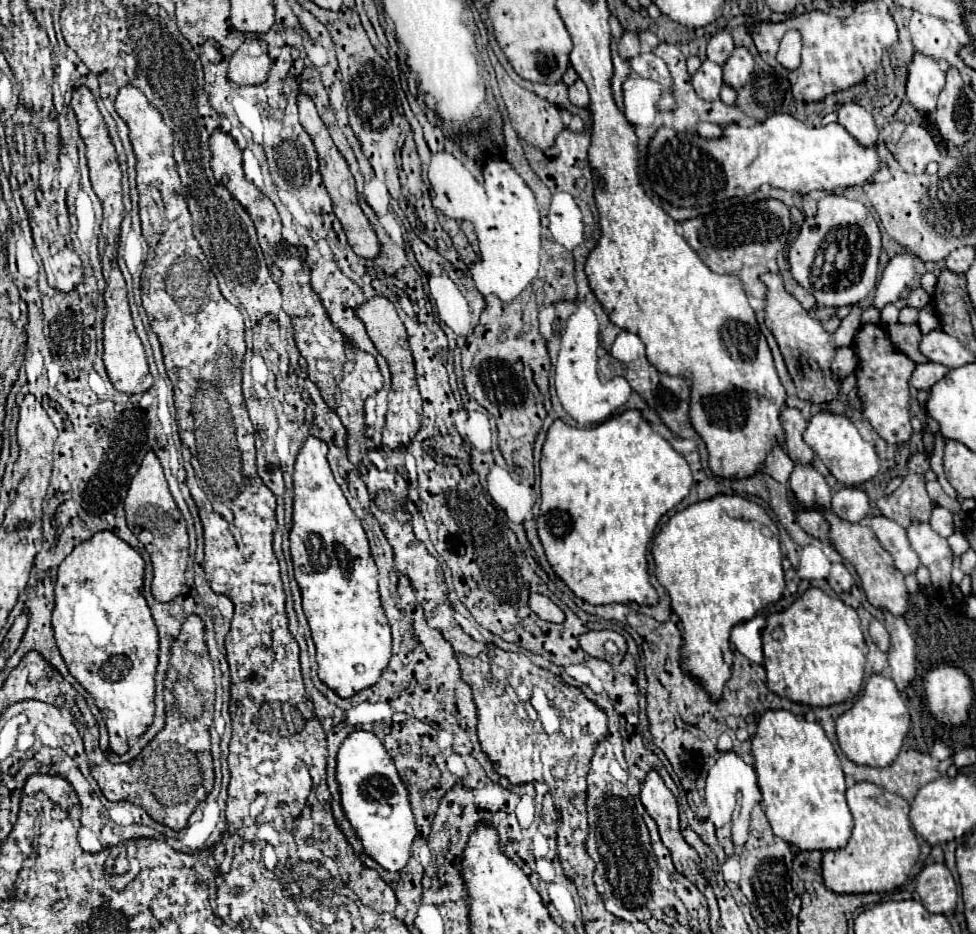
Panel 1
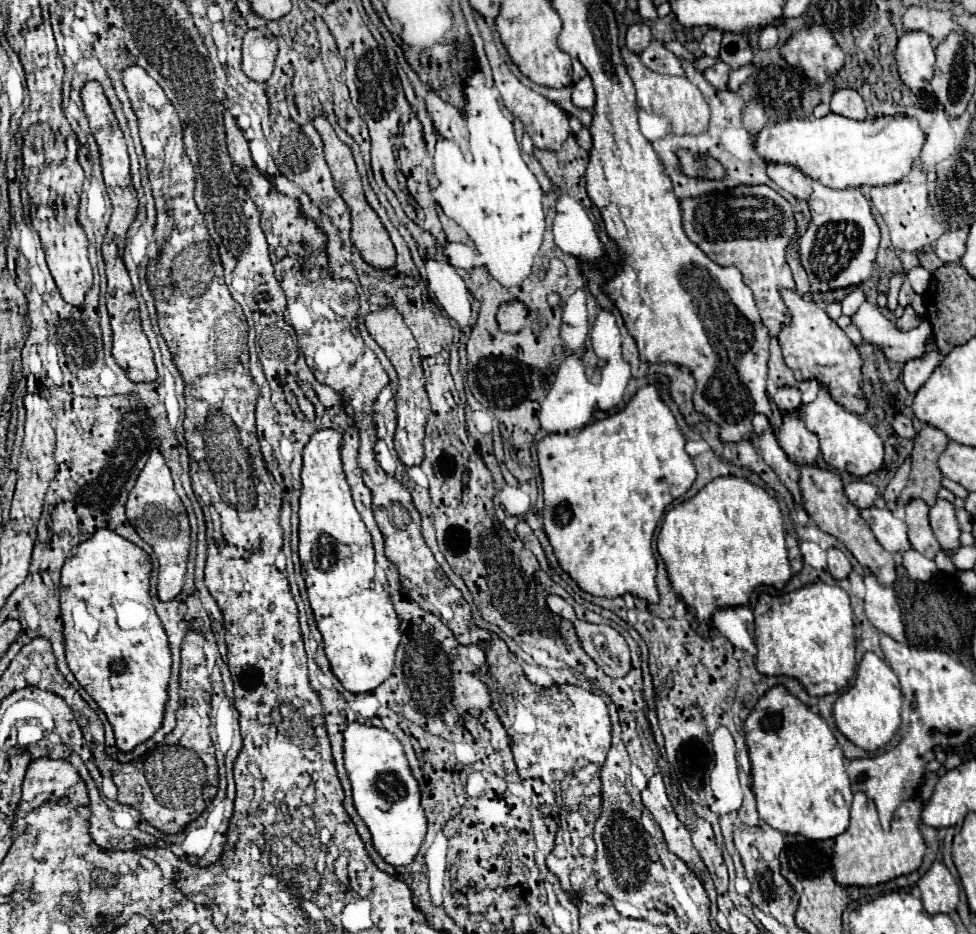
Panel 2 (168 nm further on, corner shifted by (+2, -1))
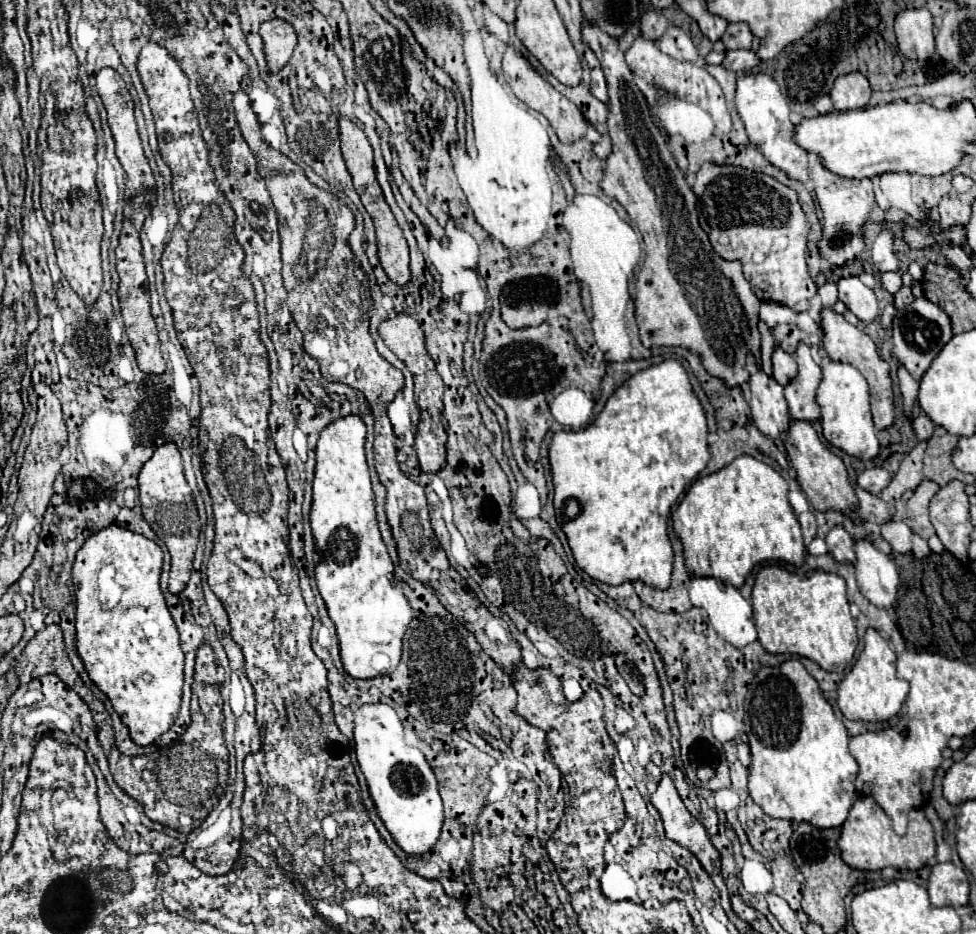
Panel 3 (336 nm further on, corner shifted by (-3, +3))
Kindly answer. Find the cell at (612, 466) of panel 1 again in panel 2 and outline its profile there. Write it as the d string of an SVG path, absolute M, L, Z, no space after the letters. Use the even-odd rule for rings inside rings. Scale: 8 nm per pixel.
M651 382L651 384L643 386L643 388L639 388L623 410L619 410L615 414L609 414L603 420L595 420L593 424L585 426L579 434L547 434L541 442L537 443L537 458L539 468L541 468L541 478L543 478L543 496L545 496L545 510L543 510L545 532L547 532L547 538L551 542L553 550L555 550L555 556L557 556L561 568L579 584L581 590L585 590L585 592L589 592L593 596L615 598L615 596L623 596L625 592L629 592L629 594L633 594L637 598L643 598L647 602L657 602L659 600L659 592L657 592L657 586L655 586L657 560L655 560L653 548L651 548L653 532L655 532L657 522L661 520L665 508L675 498L685 494L691 488L691 484L695 482L695 478L697 478L693 460L685 452L685 436L683 436L681 428L677 426L677 420L675 420L671 408L669 408L669 404L663 402L661 384L659 382Z

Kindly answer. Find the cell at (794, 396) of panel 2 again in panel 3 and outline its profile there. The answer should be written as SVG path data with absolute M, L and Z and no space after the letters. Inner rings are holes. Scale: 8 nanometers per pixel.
M774 348L772 364L774 364L774 380L780 386L790 384L790 380L794 380L794 376L798 376L798 366L794 362L794 356L780 348Z

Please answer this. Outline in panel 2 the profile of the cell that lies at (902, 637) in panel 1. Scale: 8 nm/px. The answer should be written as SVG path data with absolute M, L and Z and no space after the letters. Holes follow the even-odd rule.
M869 570L863 574L867 594L865 594L865 614L869 622L881 630L883 634L891 636L897 642L905 642L905 630L901 620L901 610L895 600L895 592L891 586L883 586L877 576Z

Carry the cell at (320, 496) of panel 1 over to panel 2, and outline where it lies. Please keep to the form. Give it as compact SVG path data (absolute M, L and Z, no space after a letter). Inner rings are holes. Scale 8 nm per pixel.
M319 430L303 450L299 556L331 670L349 692L359 694L375 690L391 676L395 650L401 642L401 620L383 586L375 584L373 542L353 506L341 464L341 440L337 430Z

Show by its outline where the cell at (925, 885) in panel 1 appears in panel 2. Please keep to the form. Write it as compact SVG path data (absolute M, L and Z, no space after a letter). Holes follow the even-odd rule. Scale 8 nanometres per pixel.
M933 862L933 866L919 878L917 886L929 914L949 914L959 904L959 884L943 862Z

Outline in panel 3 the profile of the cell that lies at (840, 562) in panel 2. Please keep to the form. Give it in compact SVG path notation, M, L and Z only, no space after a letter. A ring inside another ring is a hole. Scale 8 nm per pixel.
M832 528L826 536L826 544L828 544L828 552L834 556L836 562L850 562L850 564L856 562L854 540L844 528Z

